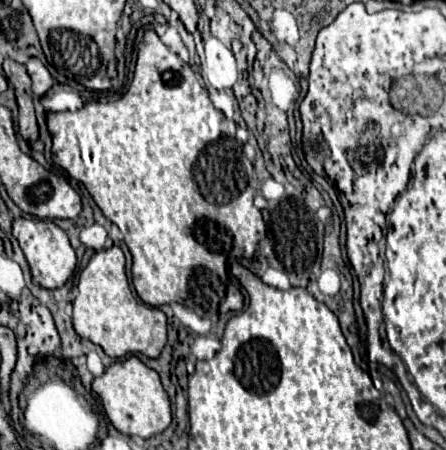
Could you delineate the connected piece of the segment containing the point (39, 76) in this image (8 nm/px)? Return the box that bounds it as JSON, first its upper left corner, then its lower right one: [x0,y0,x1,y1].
[25,58,54,96]

